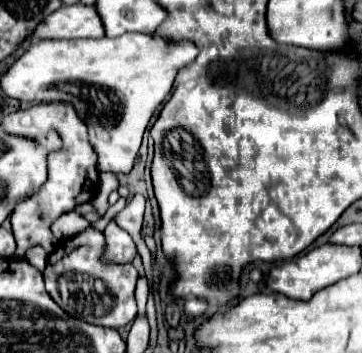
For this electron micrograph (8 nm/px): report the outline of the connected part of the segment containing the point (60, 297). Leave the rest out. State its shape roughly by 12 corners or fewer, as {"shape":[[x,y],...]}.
{"shape":[[93,225],[43,271],[65,313],[119,329],[137,315],[133,265],[99,261]]}

